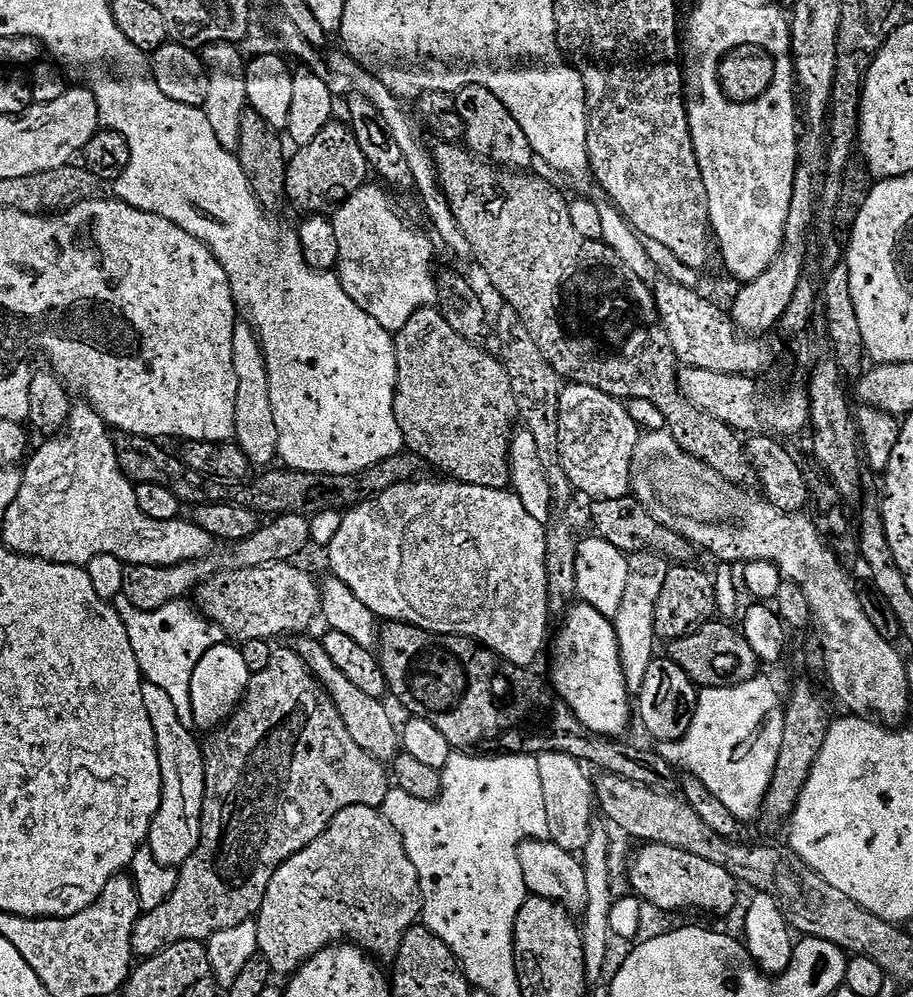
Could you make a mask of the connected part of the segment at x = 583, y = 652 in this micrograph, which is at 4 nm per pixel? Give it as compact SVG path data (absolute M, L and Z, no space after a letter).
M576 602L569 607L568 611L563 613L562 620L564 620L564 625L560 628L560 633L556 636L556 645L552 648L552 680L550 676L550 684L554 689L555 695L559 696L560 699L565 700L568 704L568 711L572 712L576 716L578 722L582 726L588 728L590 731L595 732L600 736L607 736L611 738L623 737L623 732L628 728L628 719L633 719L634 708L628 705L628 699L630 699L630 693L628 687L626 686L626 678L624 677L624 671L622 670L622 658L620 657L620 651L618 650L618 638L616 637L616 631L612 625L612 620L607 617L604 612L599 612L594 610L594 606L583 602Z

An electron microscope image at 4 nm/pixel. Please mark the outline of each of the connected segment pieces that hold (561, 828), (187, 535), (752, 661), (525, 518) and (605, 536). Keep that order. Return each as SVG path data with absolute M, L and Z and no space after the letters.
M544 750L536 756L538 778L542 778L542 799L546 802L546 822L548 823L547 839L553 840L562 850L583 853L590 838L594 821L594 784L584 771L585 765L563 752Z
M77 403L68 415L64 431L43 442L45 444L37 452L35 449L23 465L18 498L10 502L10 510L6 510L6 518L2 522L2 542L12 552L55 564L77 566L88 565L90 558L98 558L98 554L114 554L114 558L124 564L174 566L191 560L203 560L213 551L214 539L211 534L191 519L154 522L154 518L146 518L146 514L138 510L136 484L120 471L113 433L88 403Z
M713 622L702 626L694 634L686 638L678 638L667 645L667 655L691 678L693 684L701 689L729 688L747 680L757 679L762 661L750 650L750 642L746 642L743 631L731 628L728 624Z
M417 478L415 480L408 480L404 484L395 484L386 490L379 492L377 496L372 497L370 500L363 500L354 508L349 508L344 512L342 518L342 527L338 530L338 534L334 534L334 542L330 542L326 546L328 552L328 564L332 567L331 575L335 579L342 581L346 586L350 586L350 590L358 598L358 602L362 602L366 607L375 614L381 621L404 621L414 627L420 627L422 630L437 632L438 634L446 635L462 635L468 636L476 643L484 645L492 652L496 653L501 660L518 666L519 668L532 668L535 665L535 660L539 658L540 651L544 648L544 638L548 630L548 619L550 613L548 611L548 579L546 578L546 538L548 537L548 528L542 522L538 522L538 518L534 518L526 510L526 506L522 506L522 502L516 493L508 488L487 488L486 486L470 486L463 484L451 478L436 478L440 480L424 480L425 478Z
M629 494L622 498L610 498L609 500L598 500L591 505L592 524L595 535L604 541L609 549L617 548L623 554L633 552L654 552L658 556L663 556L669 562L675 562L680 566L688 566L698 555L697 549L682 534L678 534L676 529L668 528L664 524L656 523L655 518L642 506L642 502L635 496Z

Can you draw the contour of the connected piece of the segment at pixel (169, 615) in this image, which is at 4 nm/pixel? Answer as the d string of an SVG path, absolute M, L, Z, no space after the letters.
M117 596L114 607L126 626L126 634L130 634L130 646L134 646L134 658L138 658L145 681L166 690L178 710L178 718L182 718L184 724L191 725L190 678L194 678L194 666L202 662L204 655L214 646L225 643L222 626L200 615L188 602L167 604L147 612L133 606L130 598Z

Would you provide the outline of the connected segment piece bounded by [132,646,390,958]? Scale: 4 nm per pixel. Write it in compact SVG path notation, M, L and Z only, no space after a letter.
M273 647L272 657L266 670L253 675L248 682L248 691L244 693L244 699L240 701L236 711L226 723L220 725L209 736L212 737L208 741L205 739L202 744L204 769L206 770L206 790L202 802L200 841L194 854L190 854L190 858L186 858L186 862L180 865L177 871L174 894L170 894L167 900L162 902L162 906L154 906L154 910L144 912L136 921L132 931L132 950L140 958L154 956L163 948L167 948L169 944L177 944L183 940L206 942L218 930L226 930L230 926L245 924L247 920L259 916L260 907L266 898L266 890L270 886L270 878L274 878L274 874L291 856L298 854L306 846L310 846L310 842L314 842L314 838L321 836L342 810L346 810L350 806L380 808L390 791L390 776L385 765L381 761L370 758L370 754L366 754L366 750L362 750L362 746L358 746L358 742L354 742L354 738L350 738L350 734L346 730L346 722L342 722L342 714L338 714L338 710L331 698L328 697L328 693L325 692L323 684L317 680L316 675L308 669L303 658L291 647Z

